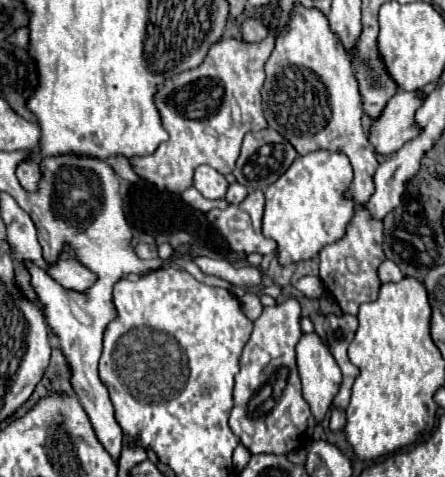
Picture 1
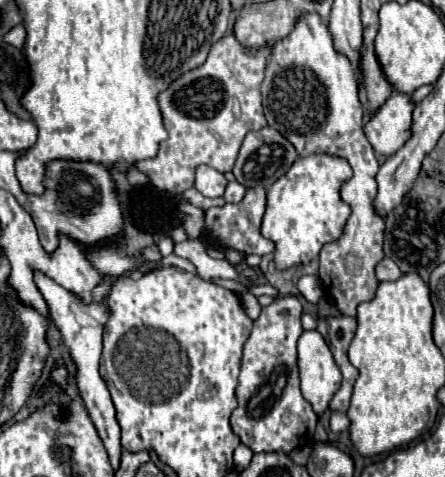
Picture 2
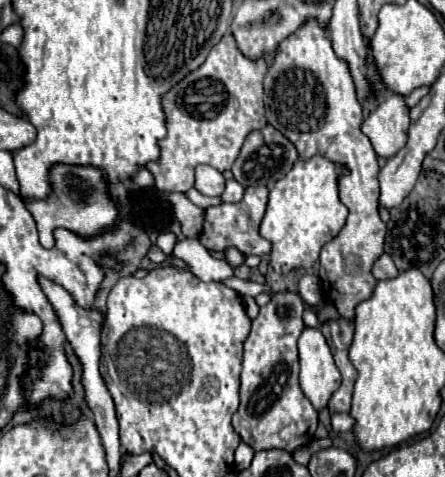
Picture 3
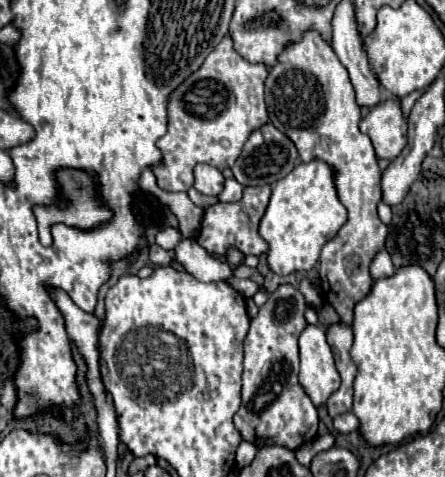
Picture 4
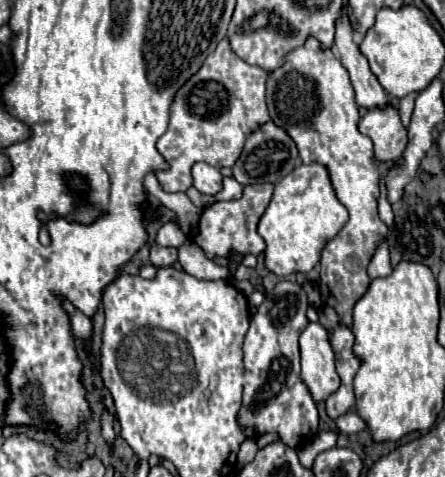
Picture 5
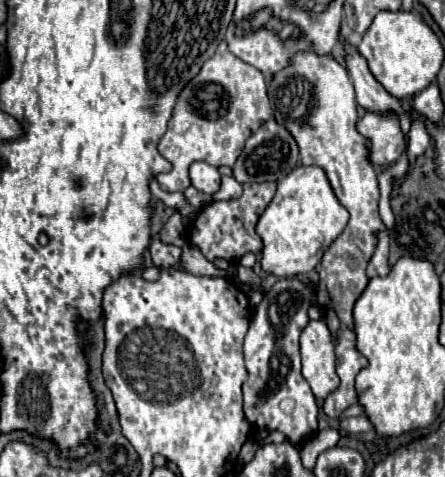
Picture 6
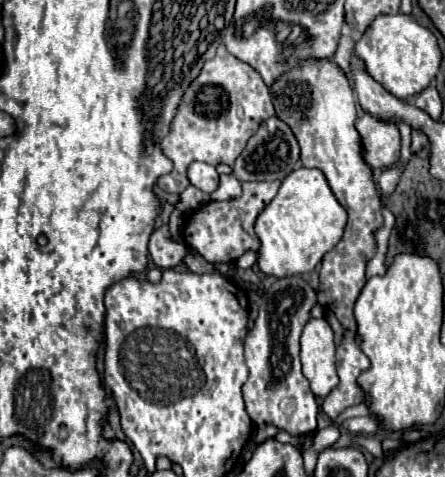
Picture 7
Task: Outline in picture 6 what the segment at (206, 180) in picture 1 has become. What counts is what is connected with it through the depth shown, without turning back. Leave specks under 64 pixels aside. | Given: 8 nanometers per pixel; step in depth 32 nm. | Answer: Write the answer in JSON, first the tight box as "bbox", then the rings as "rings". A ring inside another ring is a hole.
{"bbox":[190,162,220,194],"rings":[[[194,162],[190,166],[190,180],[192,180],[194,188],[198,188],[200,192],[206,192],[206,194],[214,194],[220,188],[218,168],[214,168],[206,162]]]}

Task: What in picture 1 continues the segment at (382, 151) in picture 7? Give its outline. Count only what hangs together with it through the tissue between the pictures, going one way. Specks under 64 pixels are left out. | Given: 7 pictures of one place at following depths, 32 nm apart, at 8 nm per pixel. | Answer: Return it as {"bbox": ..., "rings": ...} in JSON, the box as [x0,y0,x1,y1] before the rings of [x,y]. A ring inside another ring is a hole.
{"bbox":[370,92,424,156],"rings":[[[396,92],[392,100],[384,106],[384,112],[372,120],[370,144],[378,154],[390,156],[400,150],[408,140],[418,136],[420,128],[414,122],[414,112],[422,104],[424,96],[420,92]]]}

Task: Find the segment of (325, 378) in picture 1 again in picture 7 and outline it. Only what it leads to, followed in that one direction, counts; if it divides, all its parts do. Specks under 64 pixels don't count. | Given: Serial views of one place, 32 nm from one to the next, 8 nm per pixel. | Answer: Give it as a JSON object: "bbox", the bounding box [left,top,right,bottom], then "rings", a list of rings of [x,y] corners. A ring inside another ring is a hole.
{"bbox":[300,318,338,396],"rings":[[[310,318],[302,330],[300,338],[302,350],[302,372],[310,382],[310,388],[316,396],[328,396],[330,390],[338,384],[336,376],[336,344],[330,324],[320,318]]]}

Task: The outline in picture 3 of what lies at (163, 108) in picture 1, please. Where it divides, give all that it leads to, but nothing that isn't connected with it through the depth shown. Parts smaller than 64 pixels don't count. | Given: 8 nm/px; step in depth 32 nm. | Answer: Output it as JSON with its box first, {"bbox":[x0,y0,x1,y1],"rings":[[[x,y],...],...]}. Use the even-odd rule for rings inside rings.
{"bbox":[146,34,268,190],"rings":[[[226,34],[212,48],[206,62],[164,96],[168,136],[160,140],[160,160],[146,164],[146,168],[154,174],[158,190],[190,190],[194,168],[198,164],[214,166],[220,172],[232,168],[246,136],[252,130],[266,126],[262,100],[262,80],[266,70],[268,62],[248,60],[236,50],[232,34]]]}

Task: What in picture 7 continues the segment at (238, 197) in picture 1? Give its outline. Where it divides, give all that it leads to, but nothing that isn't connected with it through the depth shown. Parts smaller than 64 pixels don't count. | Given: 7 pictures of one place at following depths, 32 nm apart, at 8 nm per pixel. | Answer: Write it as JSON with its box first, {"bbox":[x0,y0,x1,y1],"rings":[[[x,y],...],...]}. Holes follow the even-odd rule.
{"bbox":[210,174,242,200],"rings":[[[222,174],[218,188],[210,194],[212,200],[232,200],[242,194],[240,190],[240,180],[236,180],[234,174]]]}

